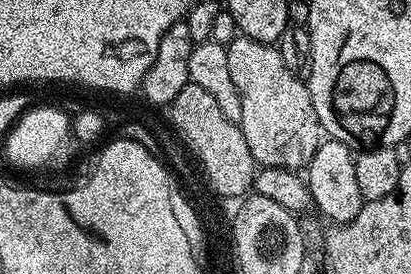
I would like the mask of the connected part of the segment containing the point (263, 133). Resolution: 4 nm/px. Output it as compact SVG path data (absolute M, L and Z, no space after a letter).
M236 35L226 46L229 55L229 72L233 84L237 87L237 95L241 95L241 119L238 123L243 129L245 143L249 143L249 151L256 166L292 171L306 170L321 140L317 111L313 111L313 99L307 90L306 80L293 75L293 71L285 67L285 59L281 59L275 45L257 43L248 37Z

